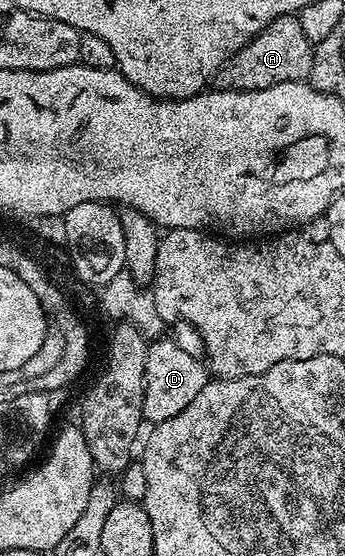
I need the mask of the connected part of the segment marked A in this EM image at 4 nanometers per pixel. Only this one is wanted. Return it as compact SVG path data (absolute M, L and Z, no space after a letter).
M298 16L279 17L269 27L265 27L255 38L237 55L233 55L215 74L213 81L218 88L236 89L238 93L245 91L261 91L265 87L273 87L277 83L289 83L290 81L307 81L313 67L314 48L309 39L305 39L305 31L301 31L301 23Z

